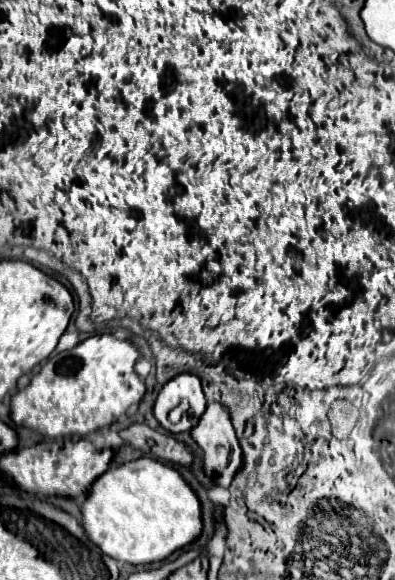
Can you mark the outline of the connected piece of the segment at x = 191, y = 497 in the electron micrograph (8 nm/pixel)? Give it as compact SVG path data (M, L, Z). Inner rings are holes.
M140 458L126 462L122 466L110 468L92 484L92 492L88 492L86 500L80 504L82 524L88 532L90 540L96 540L100 550L120 562L128 564L152 564L166 560L172 552L186 548L202 534L202 504L196 492L188 486L182 474L156 458Z

